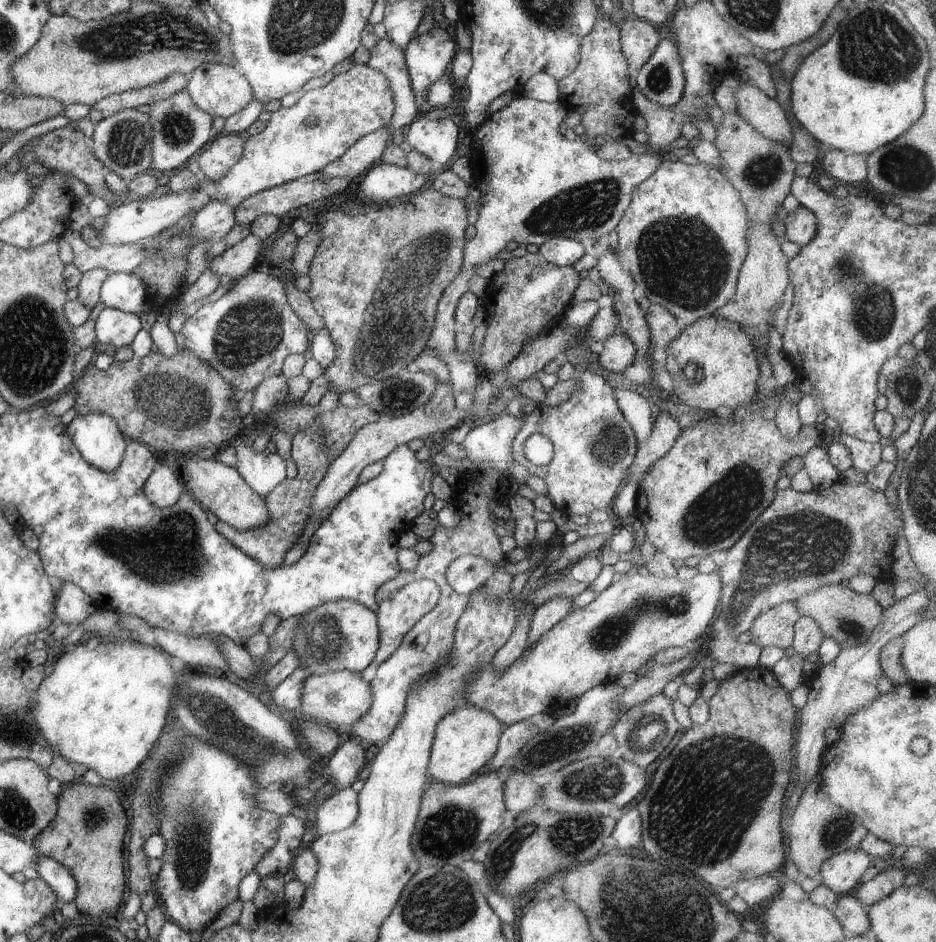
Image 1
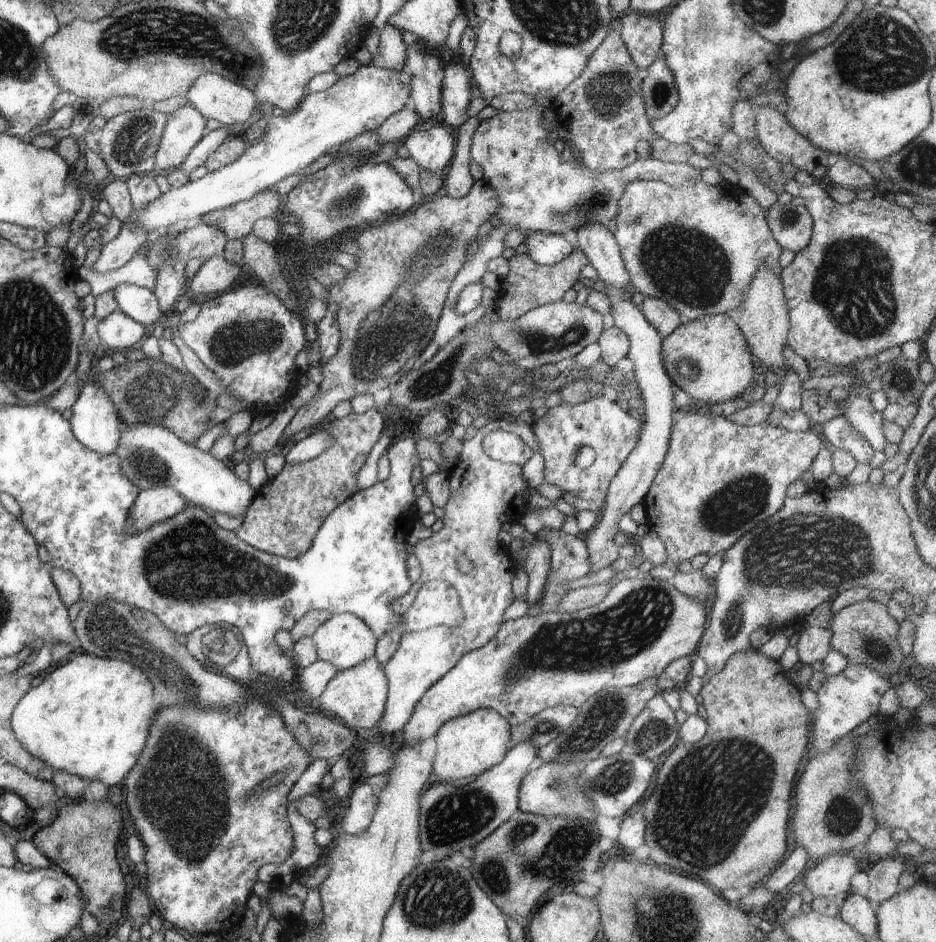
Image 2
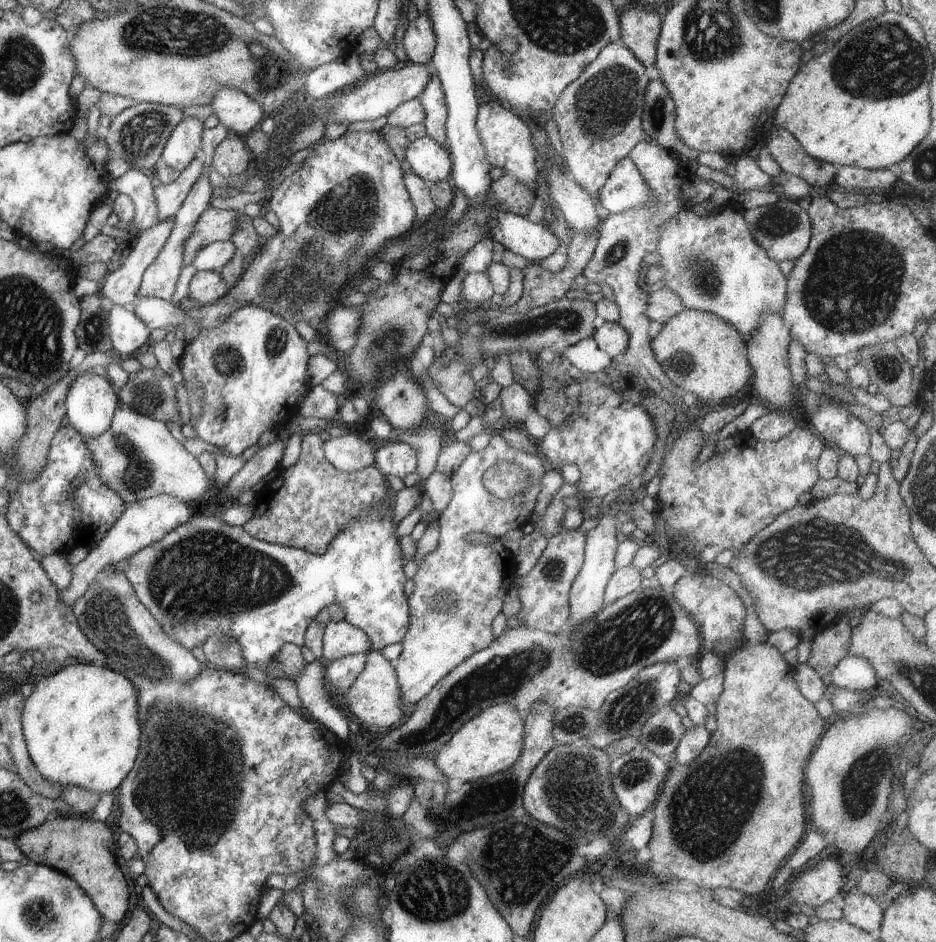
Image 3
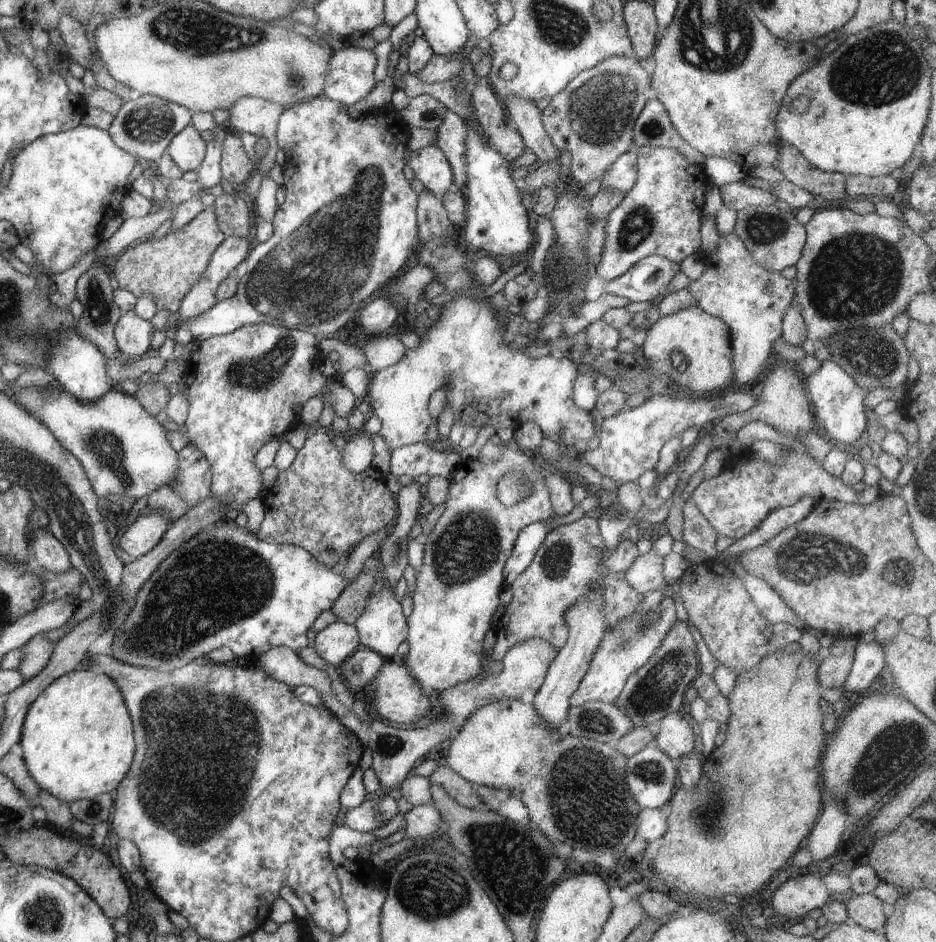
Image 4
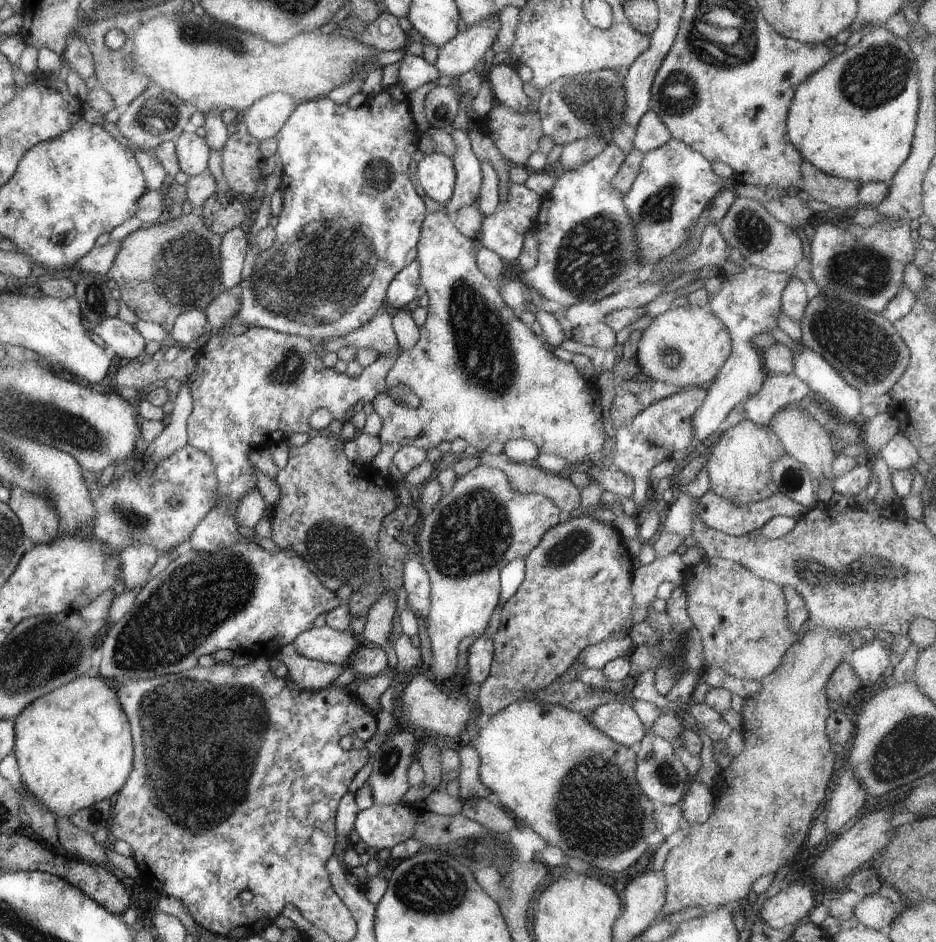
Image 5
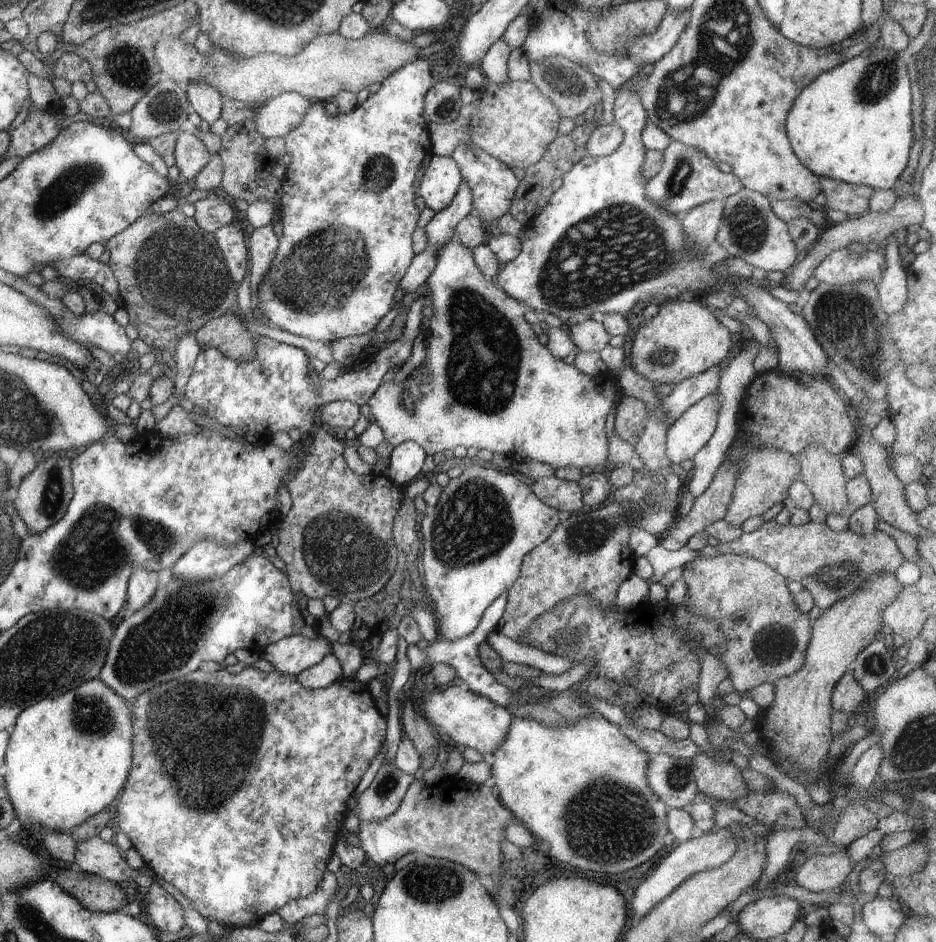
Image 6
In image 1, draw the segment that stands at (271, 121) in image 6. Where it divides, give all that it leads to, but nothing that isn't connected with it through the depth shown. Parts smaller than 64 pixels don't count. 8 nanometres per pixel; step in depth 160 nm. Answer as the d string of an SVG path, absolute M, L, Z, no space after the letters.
M208 63L196 67L196 70L190 74L185 90L204 112L225 119L240 112L240 109L250 104L253 99L252 87L248 79L234 67L218 64Z

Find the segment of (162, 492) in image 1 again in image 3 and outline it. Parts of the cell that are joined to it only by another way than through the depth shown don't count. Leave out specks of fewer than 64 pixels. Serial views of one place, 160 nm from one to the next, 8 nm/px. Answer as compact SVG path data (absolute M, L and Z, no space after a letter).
M158 495L127 505L115 526L92 548L83 561L72 567L72 580L67 589L61 590L59 599L72 607L88 590L97 572L104 568L104 565L115 565L123 558L128 559L143 548L162 540L168 532L186 523L195 512L195 506L170 495Z

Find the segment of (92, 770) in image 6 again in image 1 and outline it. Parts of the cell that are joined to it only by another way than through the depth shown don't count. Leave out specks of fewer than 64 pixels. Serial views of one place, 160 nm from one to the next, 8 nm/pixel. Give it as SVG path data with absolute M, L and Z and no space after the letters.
M140 642L71 645L54 664L53 672L39 684L31 704L31 715L55 756L60 755L80 768L97 772L112 784L132 774L152 753L171 716L171 690L178 664L166 651Z

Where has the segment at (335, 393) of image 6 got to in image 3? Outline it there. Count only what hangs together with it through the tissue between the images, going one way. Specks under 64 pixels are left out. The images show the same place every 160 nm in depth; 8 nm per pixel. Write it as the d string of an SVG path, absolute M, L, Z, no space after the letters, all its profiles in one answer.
M247 306L238 309L235 313L229 315L229 317L220 324L219 327L212 329L202 329L200 334L196 336L189 344L185 345L184 353L178 360L180 372L178 373L177 379L179 383L185 383L190 385L191 383L197 383L203 388L204 400L203 409L199 417L191 417L189 425L196 431L198 440L201 441L204 447L216 446L220 450L224 450L228 456L233 457L247 457L248 454L257 448L258 439L266 430L275 430L273 423L278 418L287 419L290 416L298 414L299 400L303 398L304 393L312 386L311 376L308 372L308 350L306 349L307 342L304 338L296 331L295 327L288 322L287 319L274 314L273 312L258 308L255 306Z

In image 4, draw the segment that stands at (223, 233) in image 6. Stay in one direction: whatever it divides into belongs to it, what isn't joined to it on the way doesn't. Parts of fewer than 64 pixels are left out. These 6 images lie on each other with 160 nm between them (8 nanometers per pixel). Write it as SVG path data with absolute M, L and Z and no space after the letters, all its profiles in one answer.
M226 237L212 254L205 277L216 284L222 284L226 278L233 275L236 266L248 256L250 243L250 238Z

